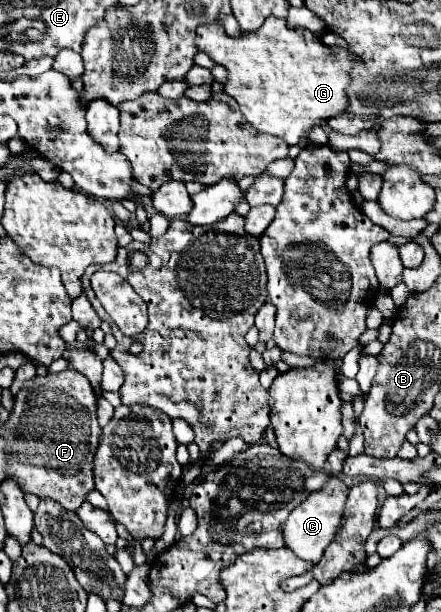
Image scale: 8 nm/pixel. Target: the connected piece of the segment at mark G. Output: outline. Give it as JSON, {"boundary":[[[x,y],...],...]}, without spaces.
{"boundary":[[[268,17],[260,31],[242,33],[238,39],[228,37],[216,23],[200,25],[196,29],[196,45],[228,69],[224,91],[240,103],[248,123],[262,133],[284,139],[288,145],[308,139],[312,127],[324,125],[328,117],[344,113],[350,105],[346,89],[350,71],[360,57],[348,49],[324,45],[312,33],[290,31],[284,19]]]}

